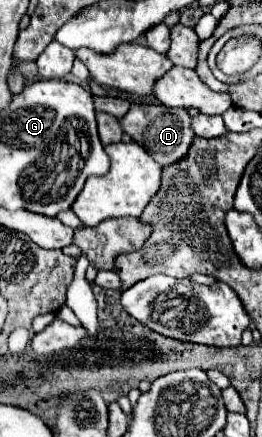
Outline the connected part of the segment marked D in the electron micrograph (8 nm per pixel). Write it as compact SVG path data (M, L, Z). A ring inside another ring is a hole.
M132 105L126 117L122 117L120 125L124 133L142 145L160 165L174 165L182 161L194 139L194 133L190 129L190 115L186 109L170 109L164 105Z

